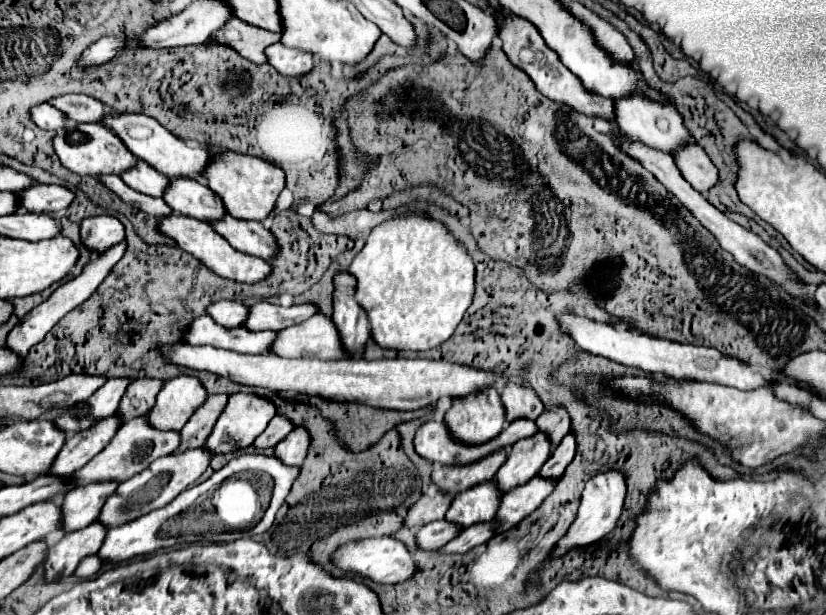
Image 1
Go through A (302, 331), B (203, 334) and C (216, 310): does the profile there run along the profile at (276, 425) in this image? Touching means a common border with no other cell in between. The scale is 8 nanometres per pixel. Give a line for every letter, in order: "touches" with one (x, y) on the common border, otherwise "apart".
A: apart
B: apart
C: apart

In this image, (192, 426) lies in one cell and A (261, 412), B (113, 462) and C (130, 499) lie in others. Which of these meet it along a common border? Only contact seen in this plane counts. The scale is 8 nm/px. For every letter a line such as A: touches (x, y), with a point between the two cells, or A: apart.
A: touches (217, 421)
B: touches (180, 440)
C: touches (190, 447)

